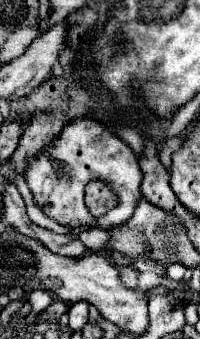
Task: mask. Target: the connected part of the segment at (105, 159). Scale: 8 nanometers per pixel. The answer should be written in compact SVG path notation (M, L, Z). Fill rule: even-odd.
M76 118L74 122L64 126L62 134L52 146L48 146L40 156L28 160L24 178L34 196L34 202L46 216L68 228L94 224L98 228L110 230L112 226L126 222L134 214L136 202L140 198L142 170L130 146L124 144L116 134L94 120ZM92 180L108 184L108 188L118 196L118 206L100 218L92 218L92 214L84 206L84 186Z

